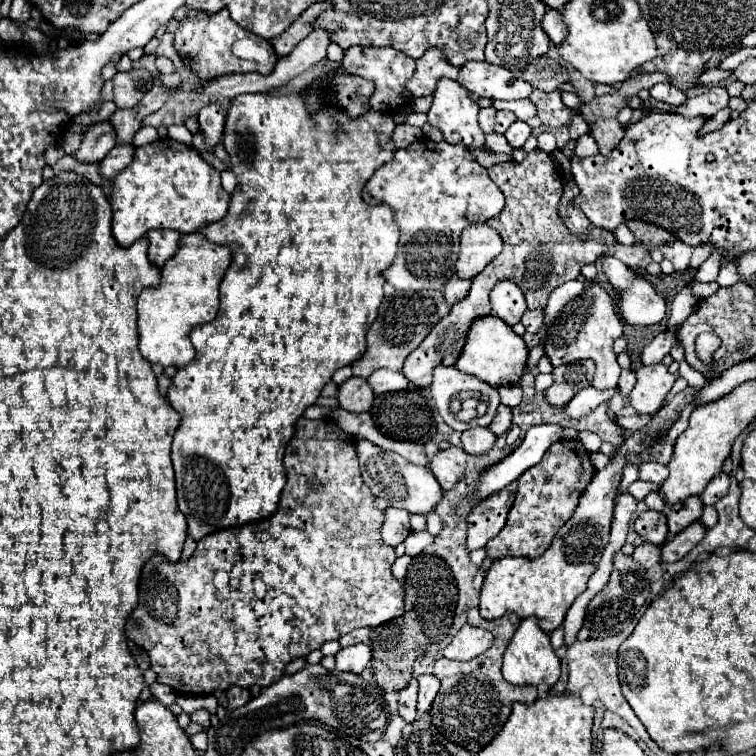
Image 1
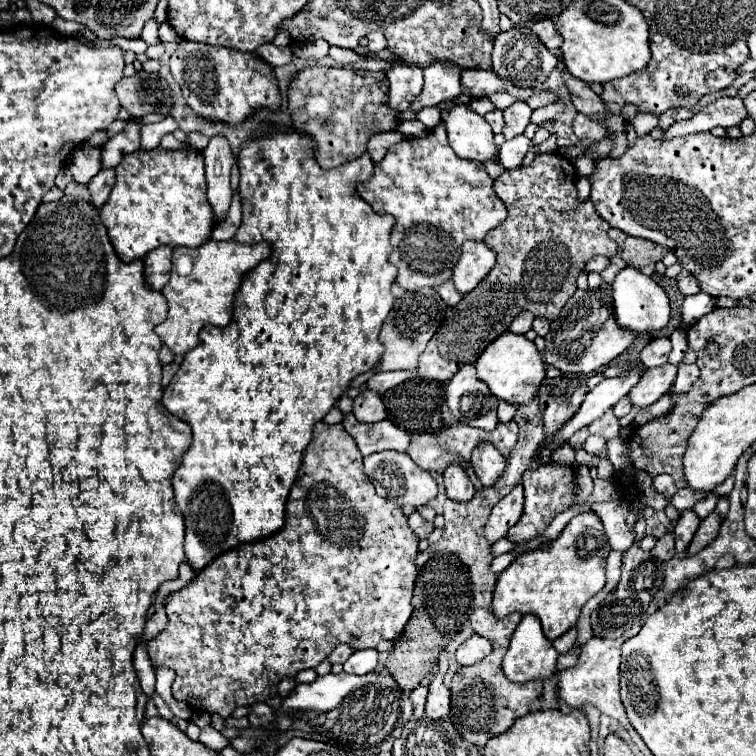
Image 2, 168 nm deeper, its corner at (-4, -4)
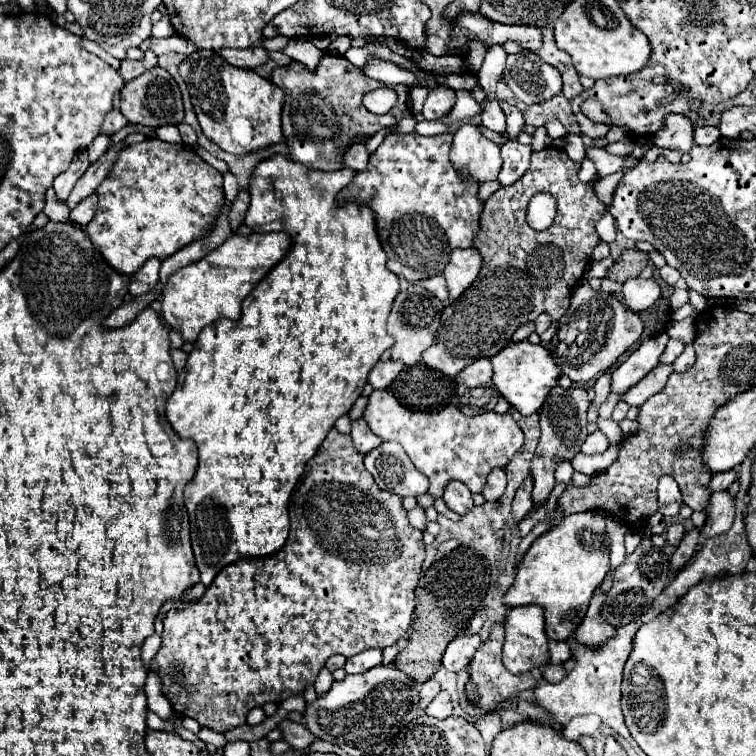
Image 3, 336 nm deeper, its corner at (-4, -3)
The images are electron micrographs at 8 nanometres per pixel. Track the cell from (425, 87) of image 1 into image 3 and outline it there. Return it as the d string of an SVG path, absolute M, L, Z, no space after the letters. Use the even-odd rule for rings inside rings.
M448 87L432 89L424 103L422 115L426 119L442 119L444 115L448 115L452 111L454 103L456 103L456 93L452 89L448 89Z

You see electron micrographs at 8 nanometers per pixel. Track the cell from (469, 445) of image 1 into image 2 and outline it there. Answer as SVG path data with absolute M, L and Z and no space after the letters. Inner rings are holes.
M480 442L476 446L476 452L472 452L470 462L484 486L492 486L498 480L498 476L502 476L506 466L506 458L496 448L492 448L492 444L486 442Z

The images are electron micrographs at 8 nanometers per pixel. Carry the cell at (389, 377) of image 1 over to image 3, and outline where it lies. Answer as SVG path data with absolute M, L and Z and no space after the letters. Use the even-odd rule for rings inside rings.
M392 359L378 361L368 375L368 383L374 389L386 389L396 379L396 375L402 371L402 367L404 367L404 363L400 363L400 361L392 361Z

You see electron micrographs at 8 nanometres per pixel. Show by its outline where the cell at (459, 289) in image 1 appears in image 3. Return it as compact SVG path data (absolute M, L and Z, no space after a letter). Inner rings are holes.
M442 275L422 279L420 285L422 285L424 289L428 289L430 293L434 293L440 301L446 301L446 299L448 299L448 289L446 289L446 283L444 283L444 277L442 277Z

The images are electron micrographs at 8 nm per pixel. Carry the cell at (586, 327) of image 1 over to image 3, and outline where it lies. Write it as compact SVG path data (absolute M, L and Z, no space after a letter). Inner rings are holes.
M588 283L574 289L572 303L560 319L558 333L552 337L550 353L554 363L574 383L588 383L606 373L618 357L628 351L642 335L642 321L636 313L628 311L616 295L594 291Z

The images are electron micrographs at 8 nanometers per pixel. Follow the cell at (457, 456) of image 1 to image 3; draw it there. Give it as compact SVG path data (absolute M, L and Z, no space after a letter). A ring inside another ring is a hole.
M452 481L452 483L446 487L446 491L444 491L444 501L446 501L446 505L448 505L452 511L456 511L458 515L466 515L466 513L474 507L470 489L468 489L464 483L460 483L460 481Z

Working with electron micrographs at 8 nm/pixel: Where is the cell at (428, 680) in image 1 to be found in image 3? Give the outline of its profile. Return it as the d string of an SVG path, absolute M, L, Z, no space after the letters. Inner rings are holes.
M440 691L440 693L432 699L432 703L426 707L424 713L430 715L430 717L436 717L436 719L446 719L446 717L450 717L450 715L452 715L452 697L450 697L450 693L448 693L448 691Z

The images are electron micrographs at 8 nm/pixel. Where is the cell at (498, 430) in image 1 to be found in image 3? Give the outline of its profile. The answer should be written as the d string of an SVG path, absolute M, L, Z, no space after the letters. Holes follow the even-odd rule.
M374 391L370 395L364 419L378 437L396 441L404 447L416 469L428 477L428 493L434 497L442 495L450 481L462 481L472 493L480 493L488 473L496 467L504 469L524 443L524 433L510 413L498 415L494 411L484 411L482 415L468 417L452 405L430 413L412 411L390 391Z

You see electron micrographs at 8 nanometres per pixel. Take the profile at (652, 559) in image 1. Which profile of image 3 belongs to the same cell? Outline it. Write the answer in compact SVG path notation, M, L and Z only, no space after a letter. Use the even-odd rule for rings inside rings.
M674 523L674 525L670 525L668 531L666 531L666 539L668 539L668 543L676 547L676 545L682 541L684 531L686 531L686 527L684 527L682 523Z

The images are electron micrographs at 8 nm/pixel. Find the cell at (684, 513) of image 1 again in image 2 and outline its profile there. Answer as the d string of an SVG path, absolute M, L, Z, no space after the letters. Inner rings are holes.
M692 508L682 510L682 514L676 520L674 530L672 530L672 534L676 538L676 556L680 556L680 558L684 556L684 550L688 548L688 544L690 544L694 532L698 530L698 526L700 526L700 518L696 516L696 512Z

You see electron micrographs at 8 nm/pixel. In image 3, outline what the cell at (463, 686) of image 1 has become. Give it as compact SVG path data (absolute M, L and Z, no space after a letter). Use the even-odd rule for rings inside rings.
M494 625L490 631L490 637L480 645L480 649L476 651L472 663L470 663L470 681L466 683L466 693L468 699L478 705L482 711L492 711L496 707L500 707L502 703L506 703L514 693L522 693L526 689L534 689L536 683L542 681L540 671L528 671L524 675L512 675L500 655L502 655L502 643L504 643L504 625Z

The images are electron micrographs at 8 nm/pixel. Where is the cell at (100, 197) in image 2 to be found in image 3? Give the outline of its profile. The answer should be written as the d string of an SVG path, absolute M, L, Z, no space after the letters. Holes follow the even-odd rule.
M90 195L86 201L82 201L76 209L72 209L70 211L70 217L68 217L68 221L70 223L76 223L78 227L84 227L92 217L94 217L94 211L96 211L96 203L98 203L98 199L96 199L96 195Z

